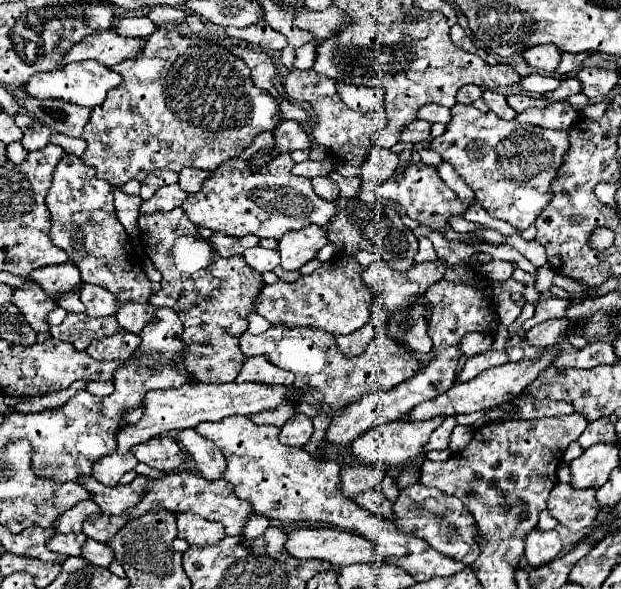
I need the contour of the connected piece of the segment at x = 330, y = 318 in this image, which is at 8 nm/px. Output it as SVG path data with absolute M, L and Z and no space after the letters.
M330 260L324 262L316 272L308 276L300 276L296 282L270 284L260 292L260 300L256 300L256 312L262 314L272 324L282 324L286 328L308 326L320 328L330 334L352 334L368 324L372 294L368 286L360 280L362 268L352 260Z

